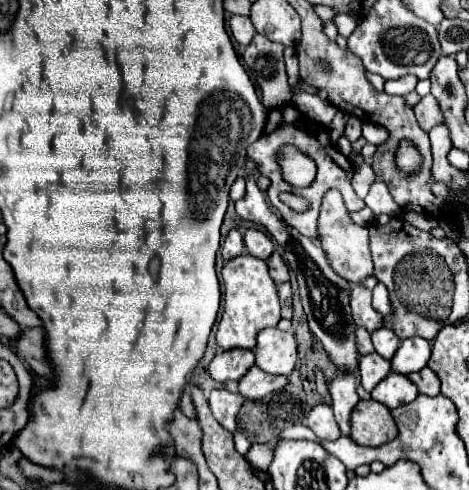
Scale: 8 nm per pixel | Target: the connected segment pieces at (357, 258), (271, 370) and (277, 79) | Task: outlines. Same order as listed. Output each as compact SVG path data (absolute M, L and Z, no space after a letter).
M327 191L323 197L321 205L321 215L319 215L319 235L317 239L321 241L321 247L333 267L333 271L347 279L349 283L361 283L365 277L373 275L373 261L371 261L371 249L369 249L369 229L359 227L349 219L349 213L343 205L341 193L339 191Z
M277 327L263 329L257 335L255 365L269 375L291 375L297 365L297 343L293 333Z
M255 35L243 51L243 61L251 69L253 79L261 89L261 101L267 109L291 105L293 91L287 83L283 45L269 41L263 35Z

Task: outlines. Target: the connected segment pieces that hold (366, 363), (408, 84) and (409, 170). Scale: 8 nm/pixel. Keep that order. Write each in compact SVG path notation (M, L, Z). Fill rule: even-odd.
M369 353L359 359L359 379L365 391L371 391L381 379L389 375L389 371L391 371L389 361L377 353Z
M405 75L405 77L399 77L399 79L389 79L389 81L385 81L385 93L407 95L415 89L415 83L417 83L417 77L413 77L413 75Z
M401 141L397 153L395 153L395 163L397 163L397 169L407 175L407 177L413 177L421 171L421 163L423 163L423 157L419 155L417 147L411 143L411 141Z

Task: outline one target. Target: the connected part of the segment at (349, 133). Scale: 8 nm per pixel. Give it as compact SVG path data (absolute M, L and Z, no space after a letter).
M349 117L347 125L345 125L343 135L345 135L351 143L353 143L353 141L357 141L357 139L361 137L361 119L357 119L357 117Z

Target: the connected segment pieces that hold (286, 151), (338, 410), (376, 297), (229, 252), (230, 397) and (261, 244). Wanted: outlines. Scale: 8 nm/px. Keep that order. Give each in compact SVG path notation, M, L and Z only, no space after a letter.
M293 145L281 149L279 165L283 169L285 181L289 181L295 187L305 187L315 177L315 163L309 157L305 157L301 151L297 151Z
M339 371L331 381L329 381L329 393L331 393L331 407L335 413L335 421L341 429L343 435L349 435L349 413L353 411L353 407L357 405L359 397L355 391L355 373L349 371Z
M377 283L373 289L373 307L381 313L387 315L387 311L391 311L391 303L387 297L387 289L383 287L383 283Z
M231 229L231 231L227 233L227 237L225 237L225 243L223 243L223 251L221 251L223 259L229 261L229 259L241 255L243 249L245 249L245 247L243 247L243 235L241 235L237 229Z
M219 389L209 395L209 409L211 409L213 417L229 433L237 431L237 413L239 413L241 405L243 405L243 395L239 395L239 393L229 393L225 389Z
M255 227L247 229L247 233L245 233L245 247L247 247L247 251L251 255L255 255L255 257L259 257L263 261L267 261L269 255L275 251L273 239L267 233L263 233L263 231L255 229Z

